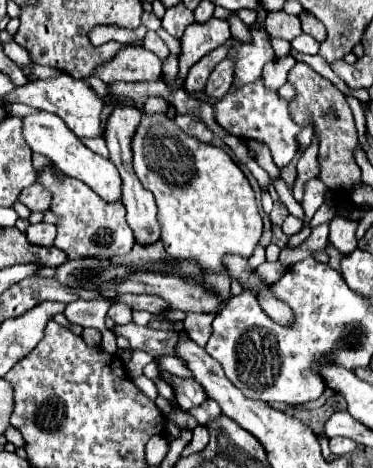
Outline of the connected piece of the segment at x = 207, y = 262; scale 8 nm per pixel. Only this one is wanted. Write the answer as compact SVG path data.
M143 113L143 123L139 125L133 143L133 169L141 179L143 187L155 195L159 207L157 221L161 225L161 241L165 243L165 251L173 259L191 259L205 273L229 275L227 267L223 265L223 259L227 255L239 255L243 259L251 257L263 233L263 219L259 215L249 179L221 147L199 143L197 139L183 135L175 127L173 119L169 119L167 115Z

